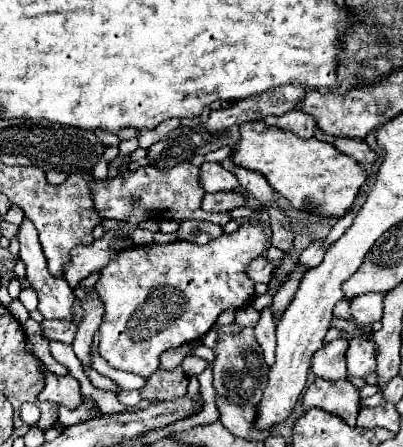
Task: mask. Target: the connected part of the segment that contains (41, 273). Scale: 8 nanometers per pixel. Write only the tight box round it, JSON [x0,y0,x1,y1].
[17,220,75,322]

